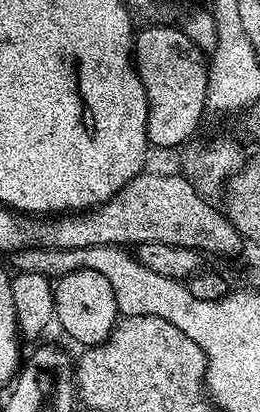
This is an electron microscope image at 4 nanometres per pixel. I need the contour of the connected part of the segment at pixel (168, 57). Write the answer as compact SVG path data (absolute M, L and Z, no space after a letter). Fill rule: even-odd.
M176 24L155 25L140 30L136 34L133 46L133 60L149 104L147 135L149 136L150 146L154 150L173 149L176 145L191 140L193 132L201 125L201 116L204 115L205 111L207 112L208 68L206 54Z

